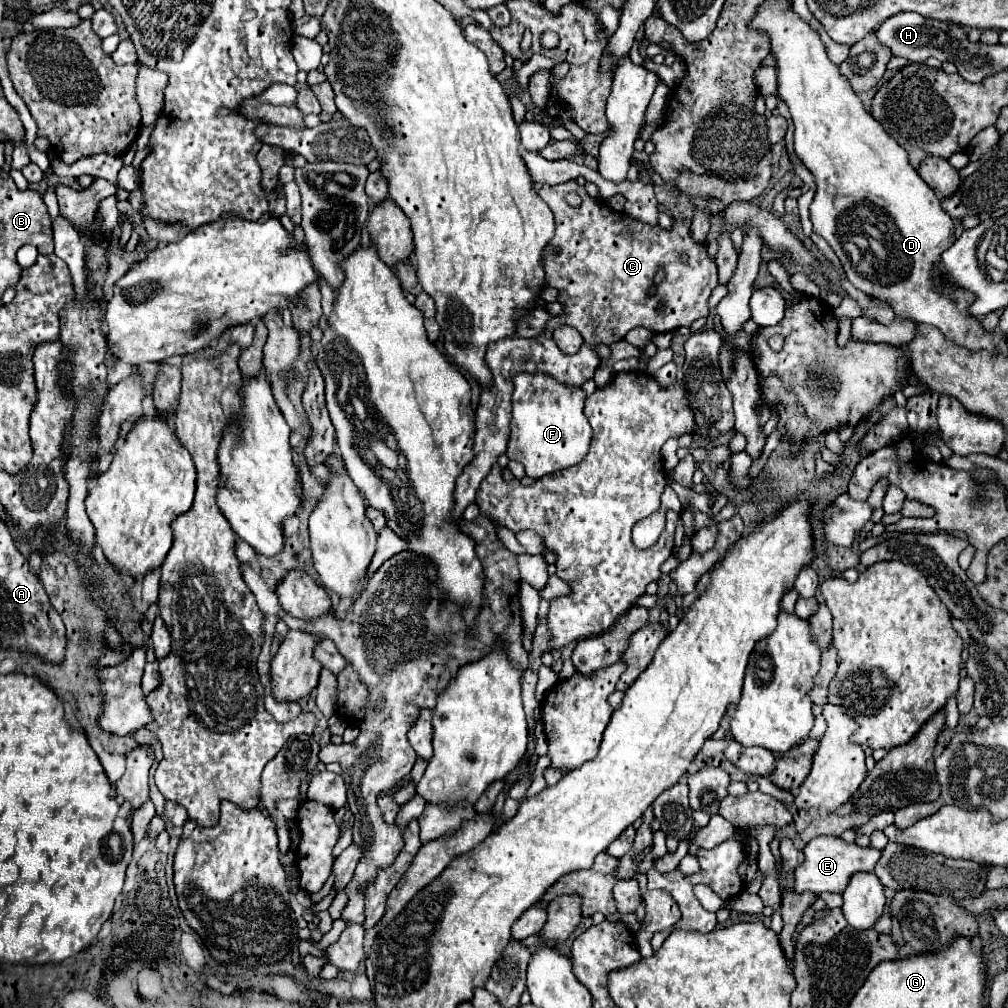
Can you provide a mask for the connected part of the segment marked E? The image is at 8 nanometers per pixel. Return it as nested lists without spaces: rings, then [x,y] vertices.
[[[816,837],[812,839],[806,847],[804,847],[804,863],[798,865],[798,869],[794,871],[796,875],[796,893],[802,891],[812,891],[816,895],[828,891],[828,893],[844,893],[844,889],[848,887],[848,881],[854,873],[860,871],[874,871],[882,851],[872,849],[872,847],[858,847],[856,843],[846,843],[840,837]]]

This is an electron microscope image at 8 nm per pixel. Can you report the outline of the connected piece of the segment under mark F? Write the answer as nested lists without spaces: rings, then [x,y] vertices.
[[[518,373],[514,377],[508,459],[520,461],[528,477],[540,479],[580,463],[590,449],[590,423],[584,415],[586,393],[566,387],[546,373]]]

